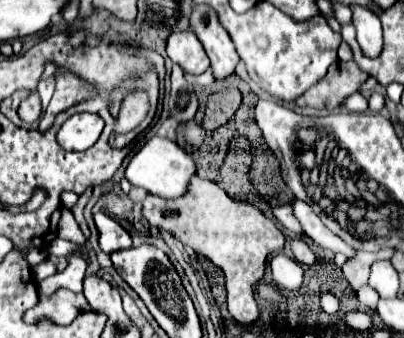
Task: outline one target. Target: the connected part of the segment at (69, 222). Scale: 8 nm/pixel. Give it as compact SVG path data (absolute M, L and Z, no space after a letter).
M63 208L61 210L61 220L59 220L59 232L57 232L59 238L65 238L65 240L71 240L71 242L77 242L77 244L85 244L85 236L79 228L79 224L75 222L71 210Z

